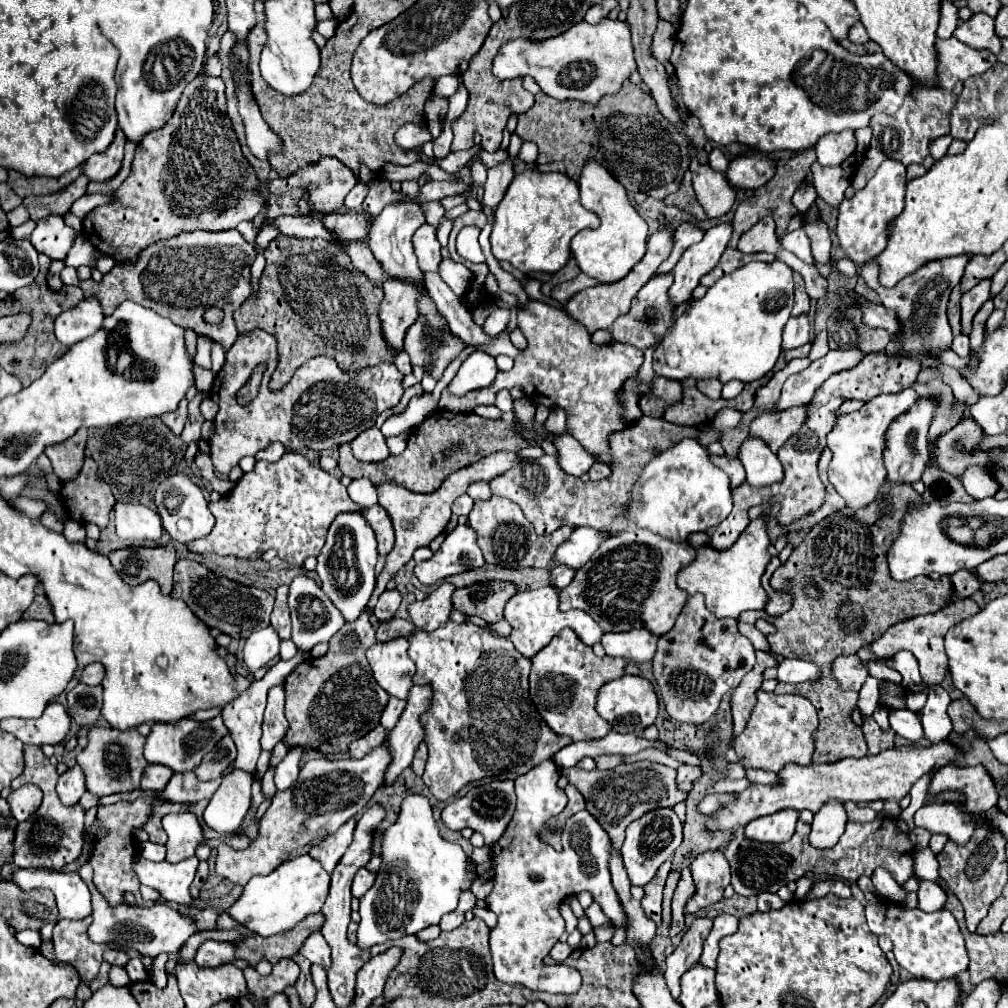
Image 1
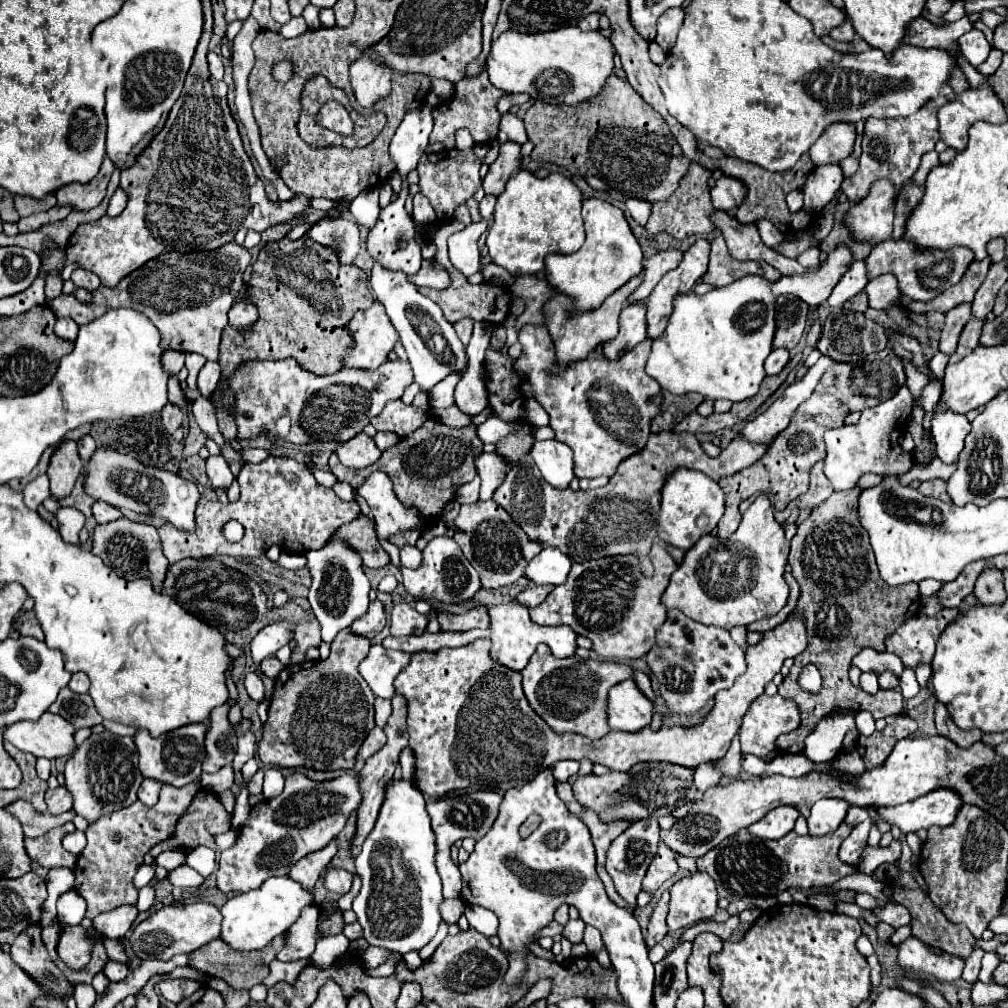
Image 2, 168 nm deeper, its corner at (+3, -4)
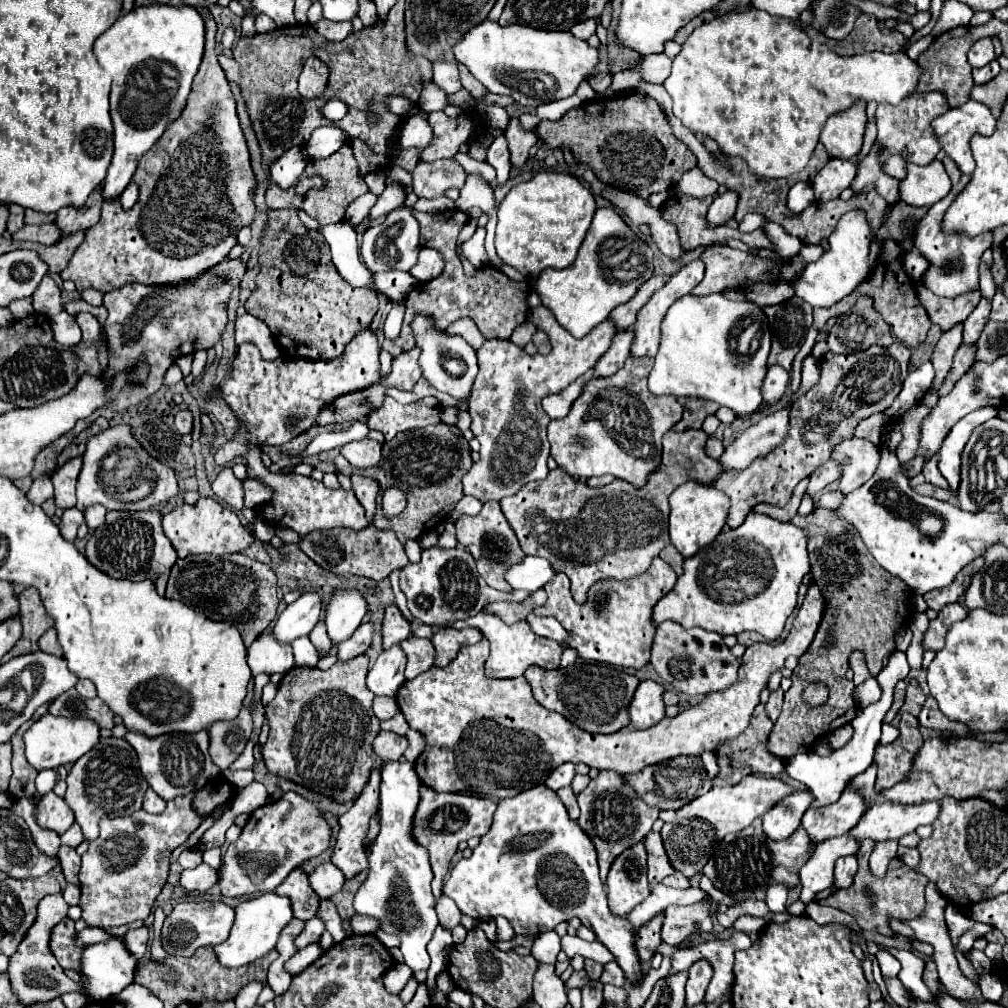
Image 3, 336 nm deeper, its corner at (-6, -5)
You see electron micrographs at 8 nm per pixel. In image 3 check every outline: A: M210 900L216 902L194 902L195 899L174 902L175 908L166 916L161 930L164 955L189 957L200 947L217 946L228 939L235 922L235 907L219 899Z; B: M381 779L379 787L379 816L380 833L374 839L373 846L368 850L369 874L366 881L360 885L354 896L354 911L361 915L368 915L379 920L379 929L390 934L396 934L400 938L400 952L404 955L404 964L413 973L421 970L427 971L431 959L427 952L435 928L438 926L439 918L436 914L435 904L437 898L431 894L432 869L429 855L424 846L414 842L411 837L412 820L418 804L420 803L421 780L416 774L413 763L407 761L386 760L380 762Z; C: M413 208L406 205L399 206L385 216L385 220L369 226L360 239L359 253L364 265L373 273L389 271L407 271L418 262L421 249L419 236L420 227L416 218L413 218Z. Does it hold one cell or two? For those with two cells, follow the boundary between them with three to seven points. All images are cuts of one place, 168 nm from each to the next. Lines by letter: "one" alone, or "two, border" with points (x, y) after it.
A: one
B: one
C: one

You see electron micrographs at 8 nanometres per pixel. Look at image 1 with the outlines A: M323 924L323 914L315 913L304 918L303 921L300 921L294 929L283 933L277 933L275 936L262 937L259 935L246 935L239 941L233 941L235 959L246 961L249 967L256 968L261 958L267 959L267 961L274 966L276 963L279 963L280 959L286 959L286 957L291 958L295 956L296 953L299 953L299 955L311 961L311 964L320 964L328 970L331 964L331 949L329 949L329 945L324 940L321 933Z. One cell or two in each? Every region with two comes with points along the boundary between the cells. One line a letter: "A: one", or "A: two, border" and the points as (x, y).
A: two, border (320, 931), (315, 930), (311, 933), (299, 947), (299, 952)

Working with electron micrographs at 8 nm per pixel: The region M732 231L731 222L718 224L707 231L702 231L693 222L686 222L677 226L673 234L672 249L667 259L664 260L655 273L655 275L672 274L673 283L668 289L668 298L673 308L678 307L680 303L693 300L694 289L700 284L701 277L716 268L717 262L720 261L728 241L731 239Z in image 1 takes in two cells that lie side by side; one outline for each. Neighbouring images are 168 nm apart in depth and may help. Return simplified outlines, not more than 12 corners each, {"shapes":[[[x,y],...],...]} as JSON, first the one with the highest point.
{"shapes":[[[693,222],[677,226],[672,249],[655,275],[671,273],[688,247],[702,241],[705,231]],[[731,222],[704,233],[671,274],[673,308],[693,300],[701,277],[716,268]]]}

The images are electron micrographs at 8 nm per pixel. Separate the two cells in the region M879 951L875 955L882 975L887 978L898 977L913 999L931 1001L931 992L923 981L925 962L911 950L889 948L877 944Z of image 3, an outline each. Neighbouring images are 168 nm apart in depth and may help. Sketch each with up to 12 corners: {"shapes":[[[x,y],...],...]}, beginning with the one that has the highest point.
{"shapes":[[[889,948],[900,961],[897,977],[913,999],[933,999],[923,981],[924,960],[911,950]],[[886,950],[875,955],[882,975],[897,977],[900,973],[900,961]]]}

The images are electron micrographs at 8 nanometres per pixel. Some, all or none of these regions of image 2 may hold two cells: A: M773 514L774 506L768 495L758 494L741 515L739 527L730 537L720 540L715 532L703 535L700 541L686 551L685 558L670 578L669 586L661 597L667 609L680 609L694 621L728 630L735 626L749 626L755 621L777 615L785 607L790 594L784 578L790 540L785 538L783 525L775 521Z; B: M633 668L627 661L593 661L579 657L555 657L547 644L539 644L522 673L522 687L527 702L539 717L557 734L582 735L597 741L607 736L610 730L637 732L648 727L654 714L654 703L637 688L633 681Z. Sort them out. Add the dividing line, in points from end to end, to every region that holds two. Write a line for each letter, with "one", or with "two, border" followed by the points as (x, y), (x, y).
A: one
B: two, border (631, 678), (617, 682), (607, 692), (605, 717), (610, 729)

